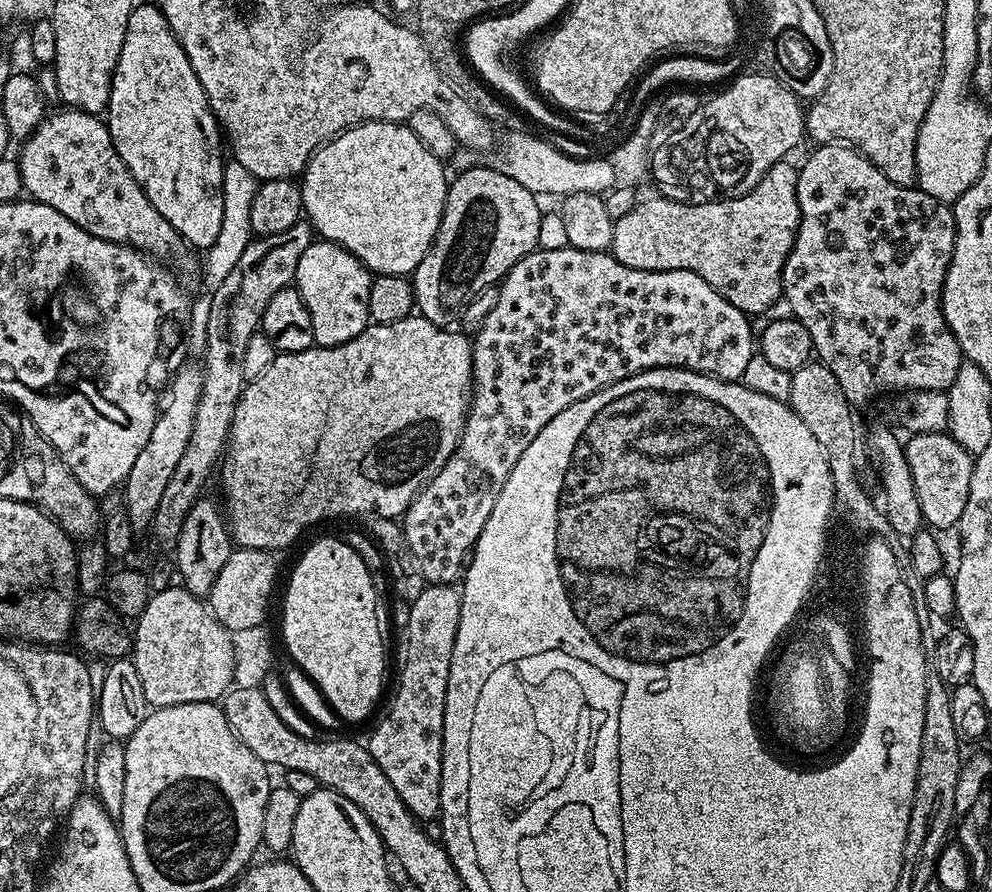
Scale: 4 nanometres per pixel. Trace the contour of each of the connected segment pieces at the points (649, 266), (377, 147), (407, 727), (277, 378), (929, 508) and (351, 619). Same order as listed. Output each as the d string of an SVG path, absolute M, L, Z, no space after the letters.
M781 162L779 164L775 164L774 166L770 166L770 170L766 175L760 179L760 185L756 188L753 188L751 192L748 192L744 196L733 196L731 198L712 198L707 202L700 202L704 204L695 204L695 202L689 202L687 204L683 204L682 202L674 202L670 198L666 198L665 196L661 196L659 194L651 194L652 196L648 196L645 198L637 199L636 205L630 209L626 214L622 214L622 218L618 218L612 225L612 247L610 249L610 254L615 258L618 262L622 262L622 266L630 266L634 270L650 270L651 272L669 272L670 270L690 270L694 274L698 274L698 278L702 278L707 284L712 287L714 290L718 290L718 294L722 294L722 298L726 298L726 302L730 302L730 306L734 306L738 310L742 310L746 314L764 314L760 312L764 312L767 308L772 308L778 301L781 299L783 290L784 290L784 263L786 262L786 258L790 254L790 250L794 246L794 238L796 237L796 231L798 230L798 226L800 225L800 211L798 210L798 178L796 177L796 173L798 171L797 165L794 163L788 164L789 162Z
M367 120L364 124L356 124L353 128L338 133L333 140L323 144L308 159L308 165L304 167L298 180L300 197L302 198L302 212L319 239L329 240L332 244L342 246L347 252L354 254L354 258L361 260L368 267L369 272L376 276L408 276L416 271L418 262L422 262L422 258L426 258L426 254L438 234L438 226L442 222L444 203L450 183L450 176L444 173L444 167L445 165L438 157L430 154L430 150L426 150L426 146L422 146L422 142L418 142L418 138L412 133L412 129L408 127L407 123L394 120Z
M428 584L422 594L407 605L408 641L404 644L404 669L396 684L396 697L380 725L366 740L368 753L382 766L382 774L390 778L390 786L398 790L398 798L410 809L417 821L435 821L440 815L440 787L442 786L442 734L444 707L450 678L450 658L454 654L454 638L458 634L458 618L462 610L461 589L450 584Z
M413 314L389 324L369 323L362 334L358 334L358 338L350 338L350 342L345 344L329 348L313 346L301 352L279 354L274 342L270 342L264 332L258 330L252 335L250 343L246 345L246 355L242 357L242 370L247 383L234 410L232 430L226 445L226 459L222 464L226 523L233 541L239 547L265 550L284 548L287 544L294 543L311 524L328 520L331 516L359 518L367 512L373 512L391 518L403 517L413 498L436 477L442 466L446 466L459 446L464 426L468 423L468 405L472 402L472 340L460 330L448 331L452 330L430 323L425 316Z
M947 431L912 434L907 439L909 440L906 440L903 445L905 458L909 464L910 474L913 476L914 494L917 495L918 506L921 507L923 523L932 530L955 529L962 518L962 510L966 510L966 498L970 498L973 453L966 451Z
M324 536L316 540L300 556L300 561L292 568L292 577L288 580L288 589L284 592L284 644L292 655L292 660L320 687L328 704L344 720L364 720L376 708L380 695L384 692L384 636L380 633L380 616L376 610L376 584L372 581L372 572L363 558L344 540L335 540Z

